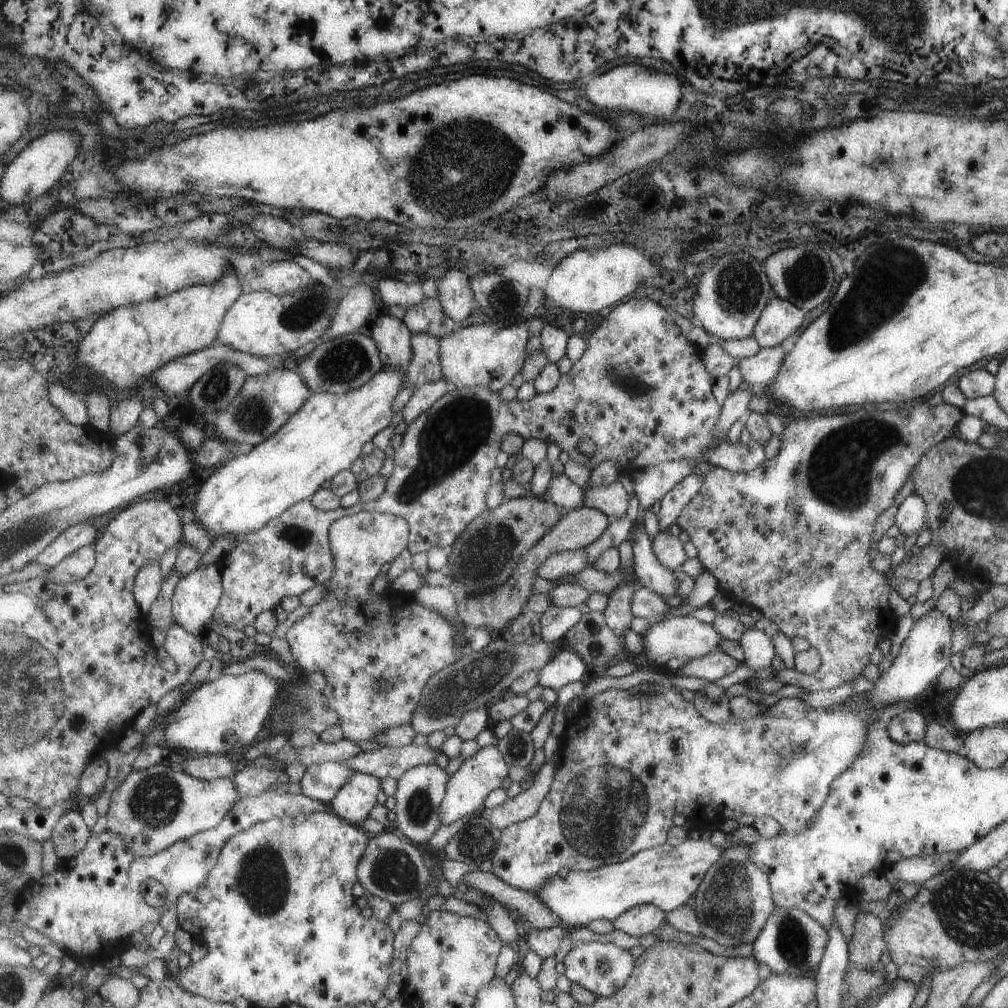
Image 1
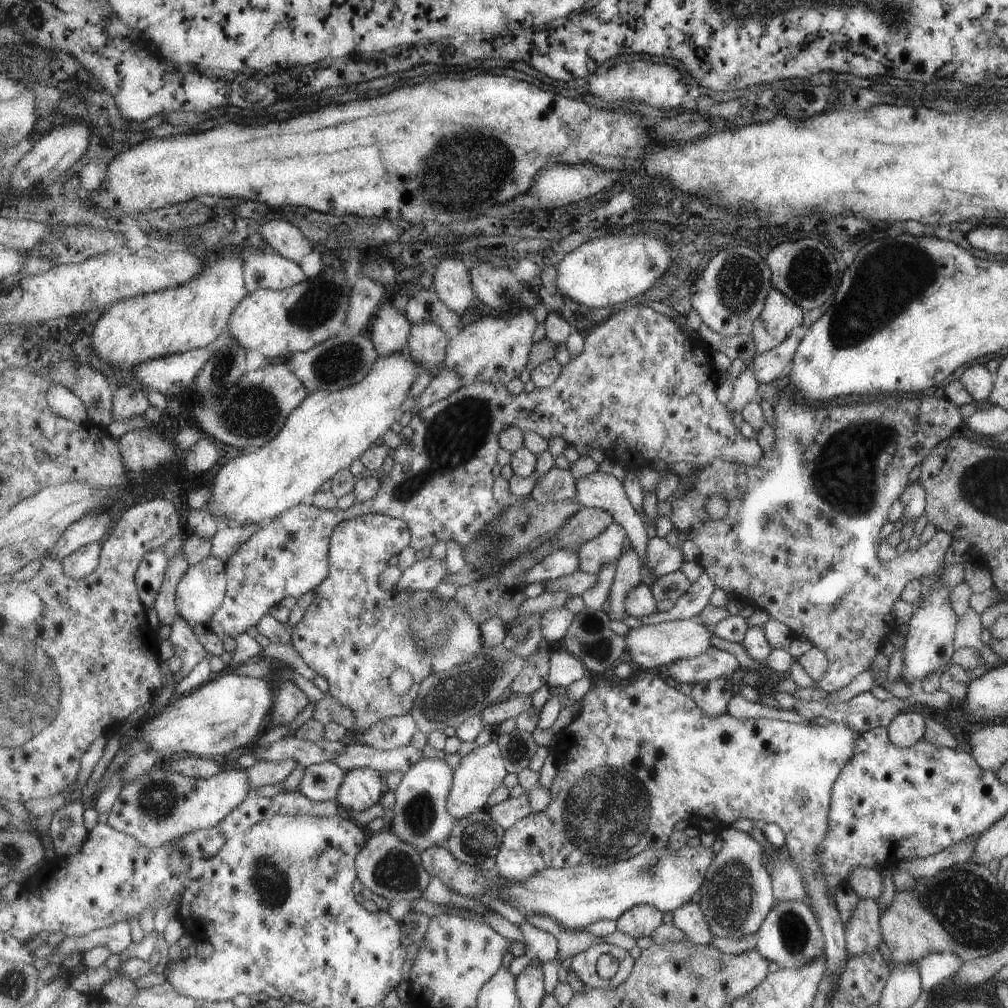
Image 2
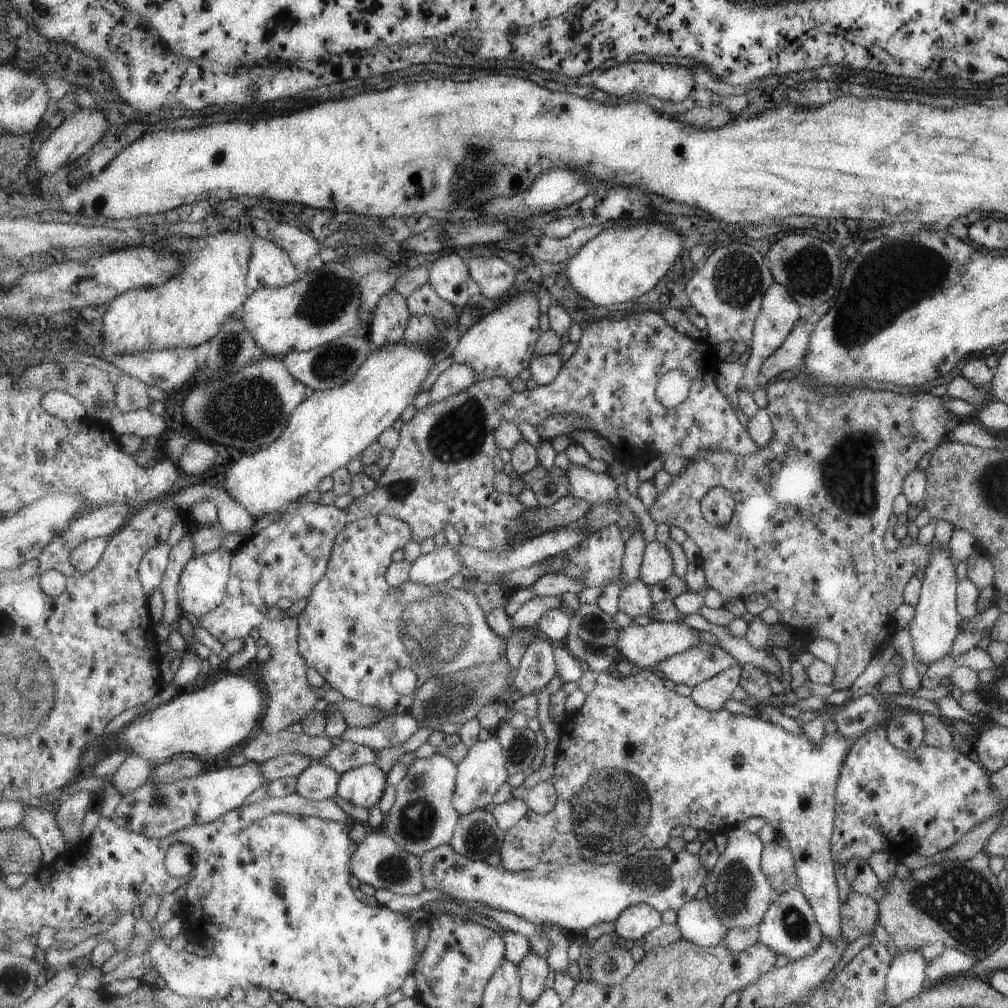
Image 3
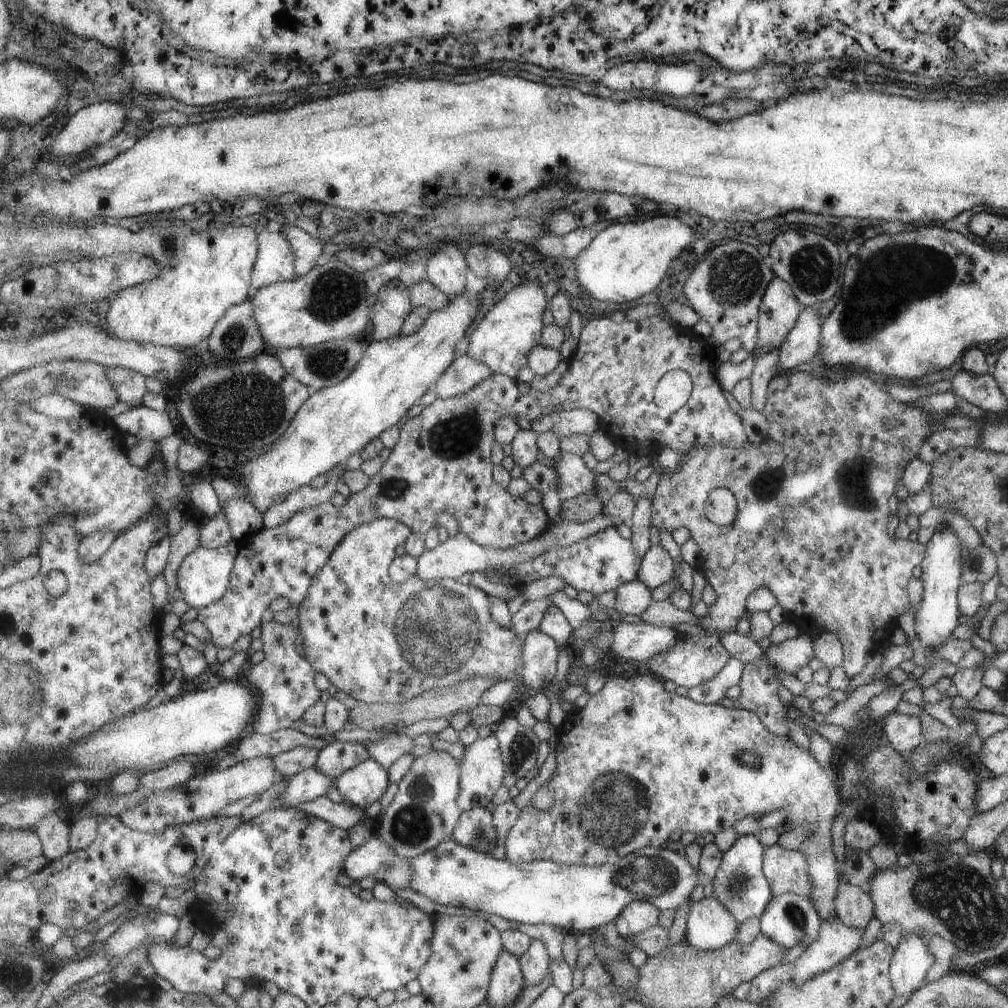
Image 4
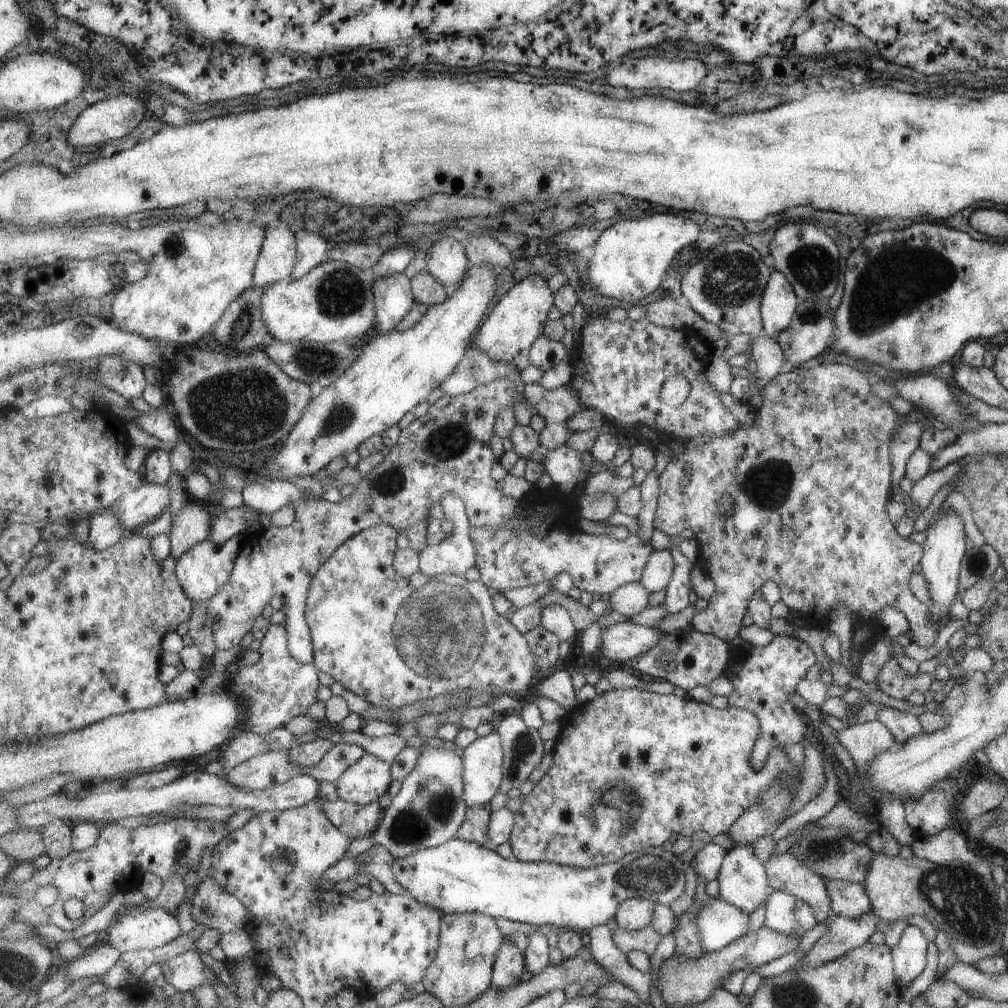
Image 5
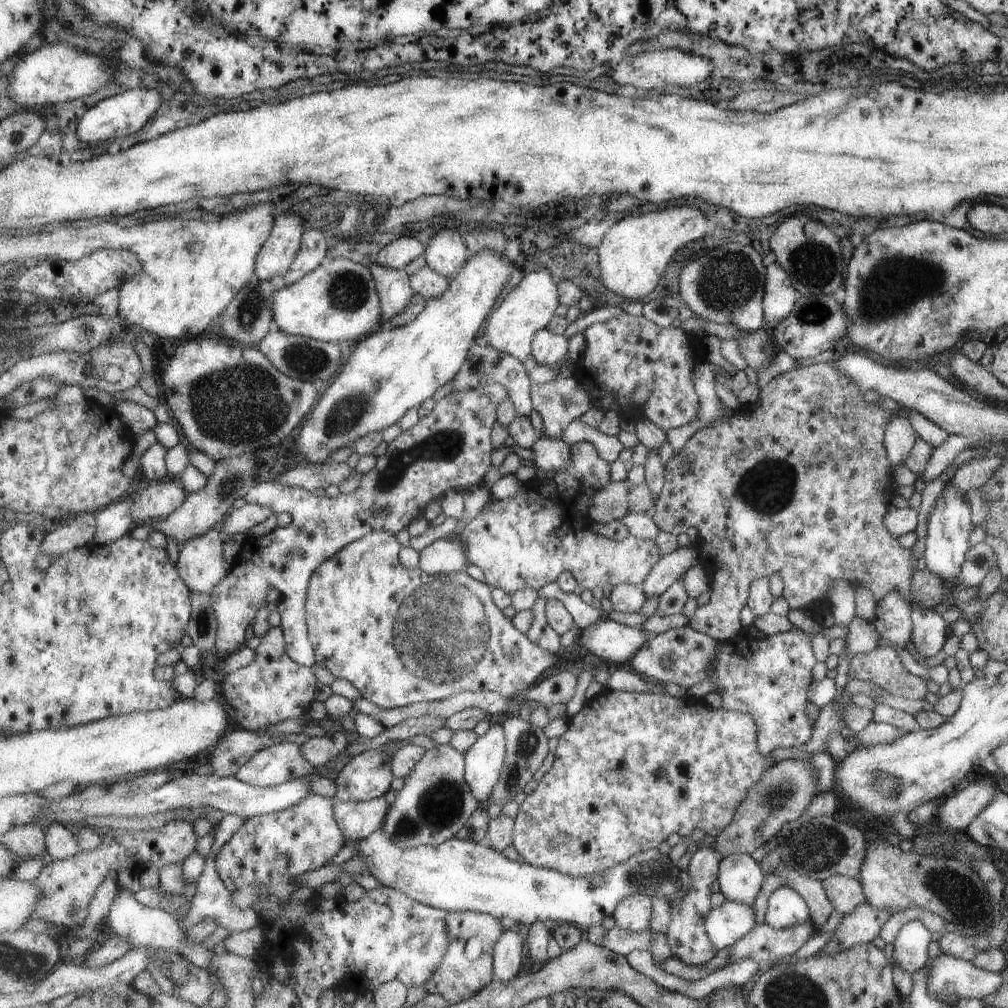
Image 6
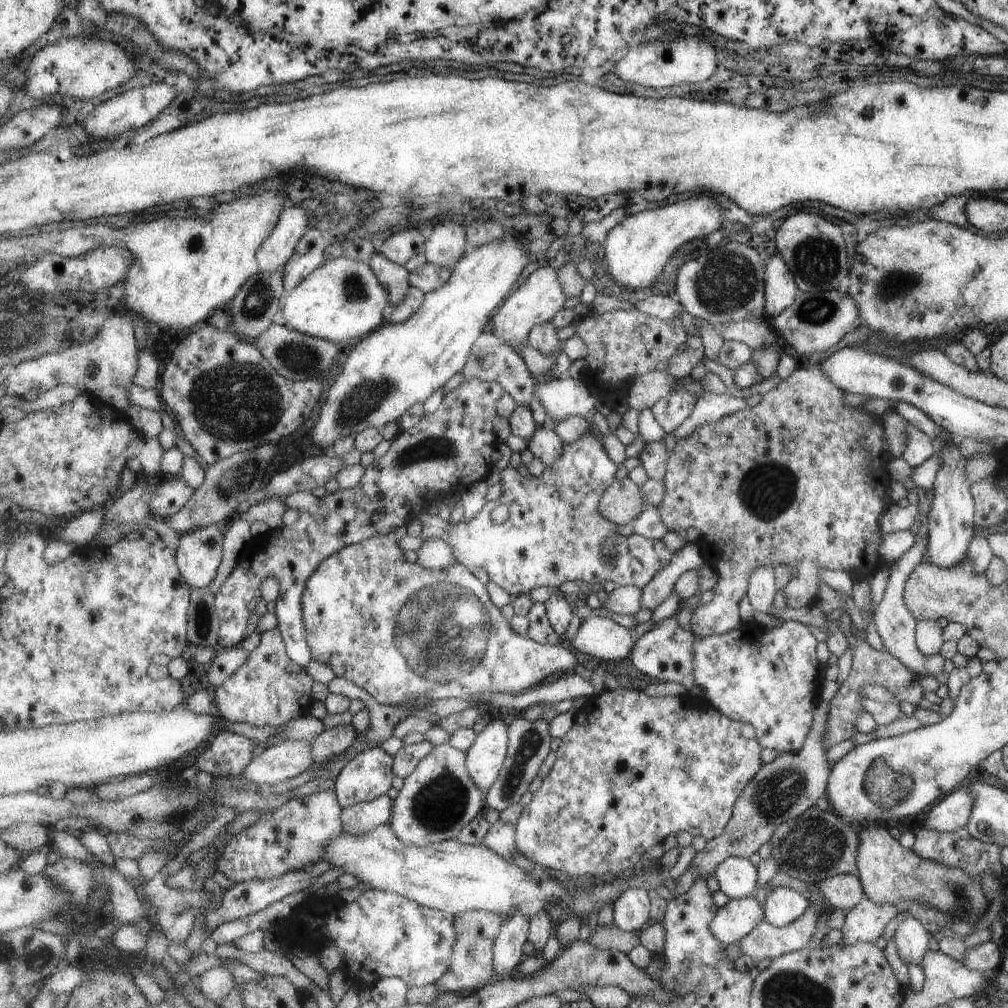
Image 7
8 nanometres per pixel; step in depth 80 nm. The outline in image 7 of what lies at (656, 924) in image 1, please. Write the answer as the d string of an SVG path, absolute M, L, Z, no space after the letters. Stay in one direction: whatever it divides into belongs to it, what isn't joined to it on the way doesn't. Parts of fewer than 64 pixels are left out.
M643 887L628 888L614 902L613 924L624 931L642 931L651 918L651 898Z

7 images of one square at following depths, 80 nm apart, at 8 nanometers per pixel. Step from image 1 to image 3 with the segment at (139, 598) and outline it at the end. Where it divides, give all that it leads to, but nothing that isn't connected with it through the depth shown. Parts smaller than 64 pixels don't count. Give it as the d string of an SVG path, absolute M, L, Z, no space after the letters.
M167 542L154 547L145 554L140 565L139 578L149 598L156 588L160 588L165 577L172 547Z

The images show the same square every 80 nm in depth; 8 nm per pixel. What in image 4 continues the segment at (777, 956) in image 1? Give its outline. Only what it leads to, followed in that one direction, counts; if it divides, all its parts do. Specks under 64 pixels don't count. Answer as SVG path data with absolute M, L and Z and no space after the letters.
M792 893L772 896L759 922L759 934L771 938L785 950L798 943L805 950L811 942L816 941L821 926L812 902L804 895Z

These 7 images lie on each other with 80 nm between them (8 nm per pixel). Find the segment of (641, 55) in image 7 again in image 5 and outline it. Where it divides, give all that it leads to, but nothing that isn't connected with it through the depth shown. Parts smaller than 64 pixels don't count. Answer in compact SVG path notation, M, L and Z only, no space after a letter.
M649 56L649 58L637 58L637 60L623 62L619 68L615 68L609 74L609 82L613 86L625 86L625 88L643 88L645 90L671 88L677 92L685 92L685 90L697 88L707 74L709 74L709 70L701 60L669 60L669 58Z

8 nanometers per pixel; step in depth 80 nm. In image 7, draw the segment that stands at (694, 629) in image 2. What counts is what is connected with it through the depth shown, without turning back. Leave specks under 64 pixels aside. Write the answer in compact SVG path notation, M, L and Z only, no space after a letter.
M593 615L582 619L571 645L601 660L619 661L629 658L637 640L634 630L621 626L607 615Z

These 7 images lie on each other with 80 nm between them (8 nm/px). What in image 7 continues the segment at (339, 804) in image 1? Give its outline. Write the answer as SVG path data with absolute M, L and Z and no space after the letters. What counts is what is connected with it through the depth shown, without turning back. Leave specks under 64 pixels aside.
M369 747L355 755L335 777L342 808L371 802L387 794L395 780L394 756L381 747Z

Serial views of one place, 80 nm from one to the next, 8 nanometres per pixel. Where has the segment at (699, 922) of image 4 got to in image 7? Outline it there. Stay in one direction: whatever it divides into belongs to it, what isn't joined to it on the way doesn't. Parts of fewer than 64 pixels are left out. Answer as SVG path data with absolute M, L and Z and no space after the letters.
M753 895L730 899L725 905L720 907L717 916L713 919L712 931L714 936L717 935L717 938L721 939L721 942L726 945L733 944L735 940L743 940L763 918L762 906Z

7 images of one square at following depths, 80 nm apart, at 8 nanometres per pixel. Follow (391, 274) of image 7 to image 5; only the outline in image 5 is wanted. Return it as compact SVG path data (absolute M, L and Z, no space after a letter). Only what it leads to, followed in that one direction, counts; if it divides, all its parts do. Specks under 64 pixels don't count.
M404 272L375 280L374 293L377 328L381 333L393 330L413 310L412 279Z

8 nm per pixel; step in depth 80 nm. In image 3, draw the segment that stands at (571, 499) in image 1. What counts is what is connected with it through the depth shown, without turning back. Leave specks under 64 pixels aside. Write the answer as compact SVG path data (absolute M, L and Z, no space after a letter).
M538 465L529 473L520 475L519 478L533 491L541 507L551 506L561 498L571 495L571 484L567 471L557 466L544 469Z

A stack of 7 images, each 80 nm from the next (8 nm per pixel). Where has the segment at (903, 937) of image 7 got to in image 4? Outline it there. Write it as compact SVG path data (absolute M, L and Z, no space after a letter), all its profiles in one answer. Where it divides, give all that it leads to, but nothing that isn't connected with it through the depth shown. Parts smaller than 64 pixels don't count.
M915 934L905 936L894 949L888 967L887 976L889 984L893 988L893 994L895 996L907 996L913 993L925 983L924 977L933 972L935 965L934 957L928 953L926 943L919 936L915 936Z

